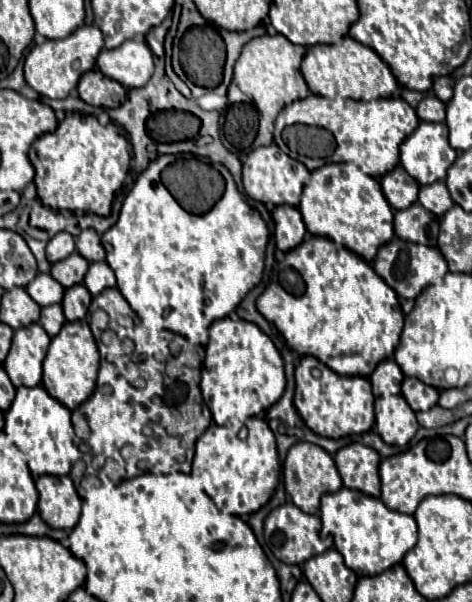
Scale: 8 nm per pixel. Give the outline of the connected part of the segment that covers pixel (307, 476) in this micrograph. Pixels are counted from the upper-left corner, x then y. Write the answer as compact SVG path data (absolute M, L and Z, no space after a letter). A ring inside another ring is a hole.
M297 443L295 447L291 447L291 451L287 453L285 465L283 465L283 483L285 489L291 497L291 501L305 513L317 515L319 511L319 499L325 493L335 493L343 487L337 467L333 463L333 457L327 455L327 451L323 451L321 447L315 447L313 443Z

